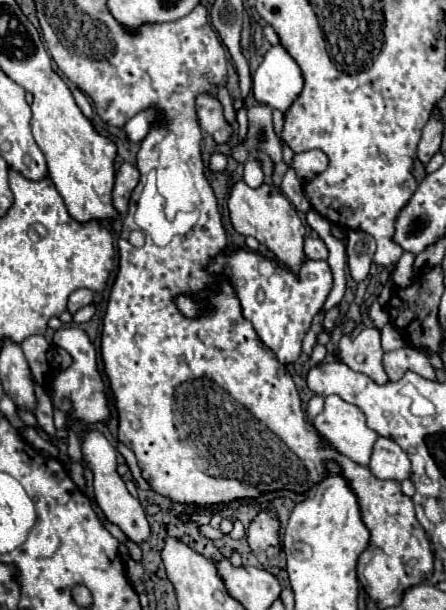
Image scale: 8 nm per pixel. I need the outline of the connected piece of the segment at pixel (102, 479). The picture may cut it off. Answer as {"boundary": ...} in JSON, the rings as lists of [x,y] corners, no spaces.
{"boundary":[[[87,431],[83,435],[83,443],[81,443],[81,451],[83,451],[83,461],[85,465],[93,471],[93,491],[95,491],[95,499],[97,505],[101,507],[101,511],[105,513],[105,517],[119,525],[119,529],[135,543],[143,543],[149,535],[149,523],[145,519],[145,511],[141,507],[141,503],[127,491],[121,475],[117,473],[117,455],[115,455],[115,447],[105,439],[105,435],[101,435],[99,431]]]}

